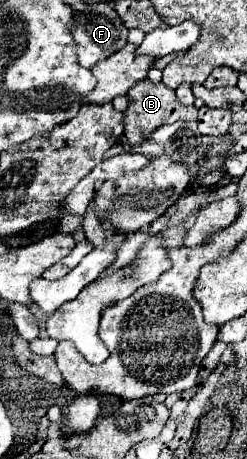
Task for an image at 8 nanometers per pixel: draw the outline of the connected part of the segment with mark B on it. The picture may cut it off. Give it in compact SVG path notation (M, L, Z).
M150 80L138 82L130 92L130 106L124 112L124 124L126 124L126 138L130 142L130 146L138 146L144 138L148 138L148 134L152 134L152 130L156 130L156 126L162 124L172 124L178 120L196 120L198 116L198 108L196 106L184 106L180 102L176 102L176 94L174 90L166 88L162 82L160 84L152 84Z

